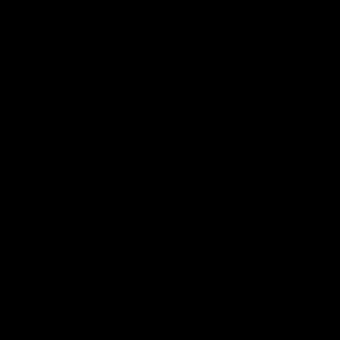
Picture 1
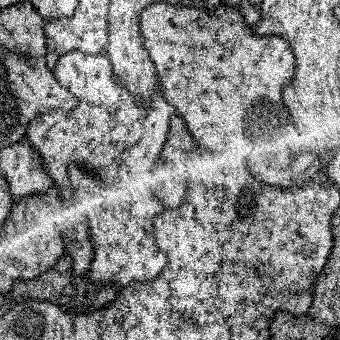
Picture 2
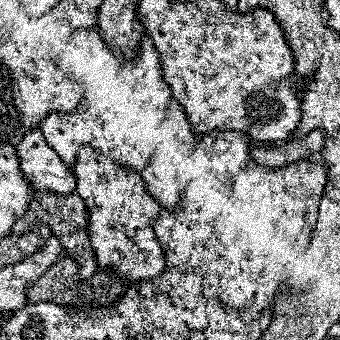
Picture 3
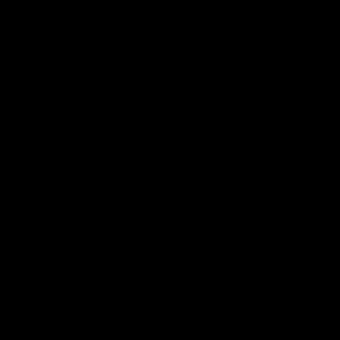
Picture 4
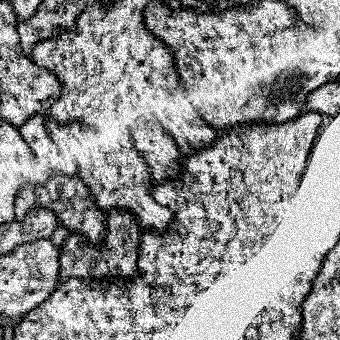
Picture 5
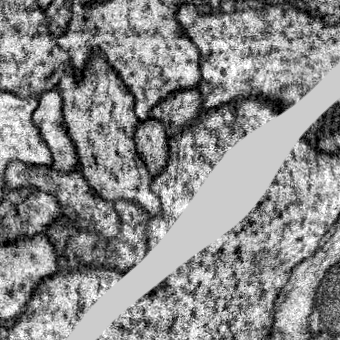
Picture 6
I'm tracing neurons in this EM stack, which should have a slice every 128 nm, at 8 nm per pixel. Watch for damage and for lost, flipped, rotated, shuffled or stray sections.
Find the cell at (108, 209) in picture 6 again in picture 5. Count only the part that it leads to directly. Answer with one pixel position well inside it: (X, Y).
(75, 207)

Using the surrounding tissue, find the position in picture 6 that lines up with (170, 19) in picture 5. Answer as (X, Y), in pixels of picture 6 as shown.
(195, 22)

